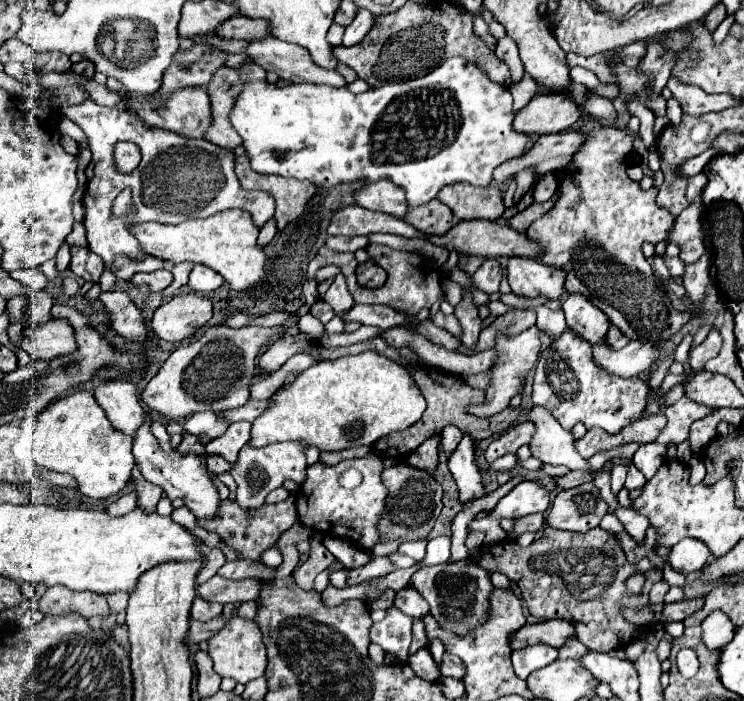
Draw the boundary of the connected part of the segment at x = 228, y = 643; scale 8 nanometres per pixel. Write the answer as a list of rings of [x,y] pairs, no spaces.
[[[234,616],[224,628],[222,632],[218,632],[216,636],[212,636],[208,640],[208,654],[214,660],[214,670],[224,678],[234,678],[236,682],[250,682],[256,680],[260,676],[264,676],[266,670],[266,646],[262,644],[262,632],[258,628],[258,624],[254,624],[254,620],[244,620],[240,616]]]

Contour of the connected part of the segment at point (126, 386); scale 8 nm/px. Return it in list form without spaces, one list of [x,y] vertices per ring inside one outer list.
[[[128,376],[100,382],[94,388],[94,398],[104,408],[112,426],[124,434],[134,436],[136,428],[144,422],[144,408],[140,406],[136,384]]]

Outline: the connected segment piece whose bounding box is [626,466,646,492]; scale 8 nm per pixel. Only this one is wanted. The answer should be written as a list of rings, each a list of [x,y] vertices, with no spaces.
[[[630,466],[630,486],[626,486],[626,488],[628,488],[628,492],[642,488],[642,486],[644,486],[644,482],[646,482],[644,474],[642,474],[636,466]]]

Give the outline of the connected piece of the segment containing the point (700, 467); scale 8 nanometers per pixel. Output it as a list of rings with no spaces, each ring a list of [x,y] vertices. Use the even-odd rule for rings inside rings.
[[[692,458],[690,462],[688,462],[688,466],[690,466],[690,478],[688,478],[688,482],[694,486],[694,484],[698,484],[698,482],[702,482],[704,480],[704,464],[698,460],[698,458]]]

